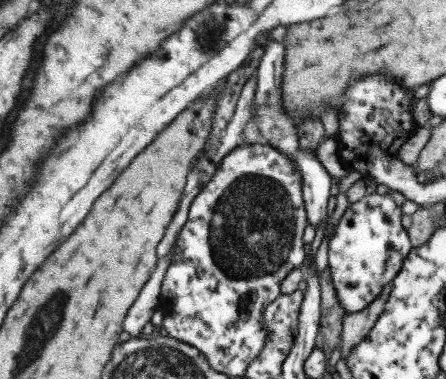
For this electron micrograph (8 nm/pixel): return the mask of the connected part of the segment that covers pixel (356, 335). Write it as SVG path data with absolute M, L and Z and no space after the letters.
M391 283L381 288L381 293L368 305L367 308L355 313L345 313L342 319L342 330L340 333L340 357L345 358L349 352L363 339L374 321L382 312L386 297L391 291Z

